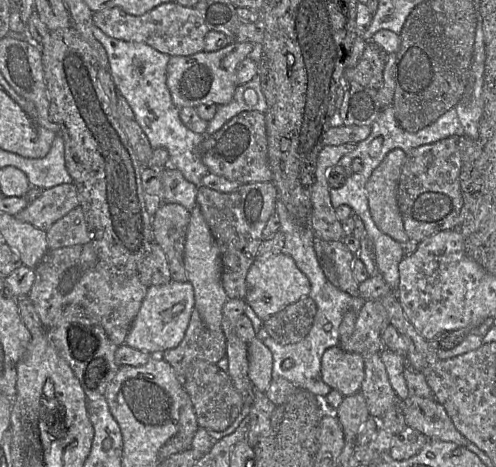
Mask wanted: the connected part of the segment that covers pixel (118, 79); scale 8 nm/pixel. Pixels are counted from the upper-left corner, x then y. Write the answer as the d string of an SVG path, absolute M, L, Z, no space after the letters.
M94 24L92 31L107 53L109 72L119 94L130 105L134 119L152 148L165 149L169 156L169 167L176 168L186 180L199 187L204 176L209 173L199 154L199 147L205 135L186 128L179 117L179 109L174 105L166 83L170 56L145 43L110 37Z

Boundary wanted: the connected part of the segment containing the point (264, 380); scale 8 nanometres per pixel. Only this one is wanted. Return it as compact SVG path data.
M254 338L248 344L248 377L261 392L266 392L273 379L273 355L261 339Z

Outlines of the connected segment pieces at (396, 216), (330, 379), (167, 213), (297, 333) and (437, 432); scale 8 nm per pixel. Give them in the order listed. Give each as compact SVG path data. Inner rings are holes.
M390 151L366 183L368 206L374 223L379 230L399 243L410 240L404 229L397 200L398 183L405 159L405 151Z
M341 346L328 348L321 359L321 377L325 384L340 392L344 397L358 394L365 377L364 357L347 352Z
M162 203L154 216L152 228L154 242L165 253L171 280L187 282L184 267L184 245L190 212L176 203Z
M307 296L263 321L263 328L276 342L282 345L295 344L308 335L316 311L315 302Z
M408 396L402 402L402 407L407 426L428 438L468 447L464 436L456 429L445 408L435 398Z

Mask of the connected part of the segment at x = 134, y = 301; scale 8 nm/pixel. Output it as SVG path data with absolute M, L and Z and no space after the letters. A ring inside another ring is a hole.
M91 243L49 249L34 270L35 281L27 296L33 302L45 328L55 325L65 306L76 304L104 329L114 344L118 347L125 344L148 290L148 287L140 282L138 275L134 275L119 287L112 287L109 272Z

